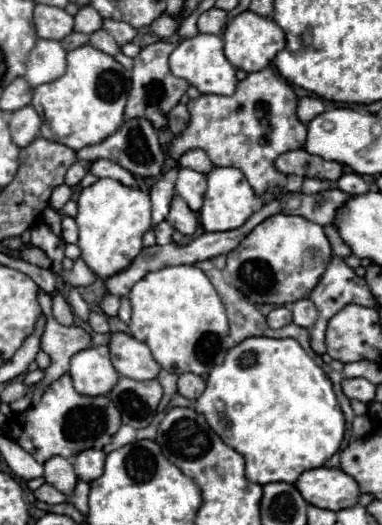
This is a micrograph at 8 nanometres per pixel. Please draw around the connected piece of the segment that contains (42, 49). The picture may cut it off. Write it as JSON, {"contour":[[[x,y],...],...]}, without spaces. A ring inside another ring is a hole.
{"contour":[[[38,40],[26,60],[26,82],[32,88],[58,80],[66,74],[66,50],[56,40]]]}

